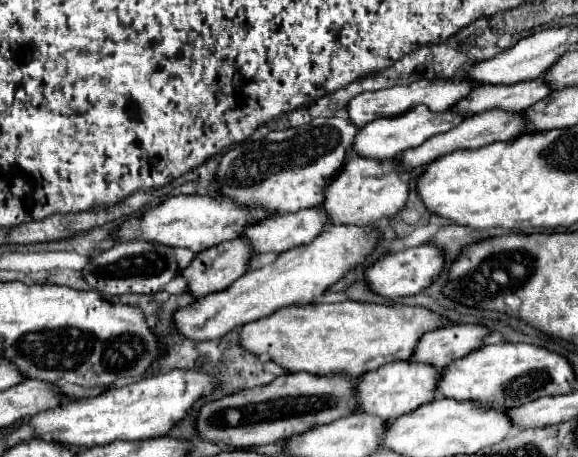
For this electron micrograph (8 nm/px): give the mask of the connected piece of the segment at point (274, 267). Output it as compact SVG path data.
M328 226L310 244L278 254L278 258L254 272L246 272L230 288L198 298L194 304L174 312L174 328L192 342L208 342L226 336L240 324L264 318L278 308L292 306L300 300L310 302L330 284L340 280L350 268L360 264L376 246L376 226Z

